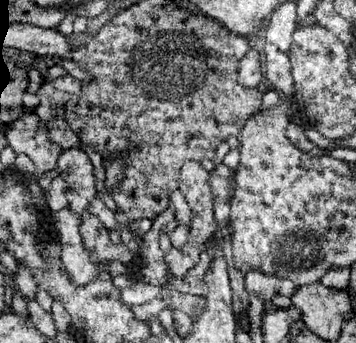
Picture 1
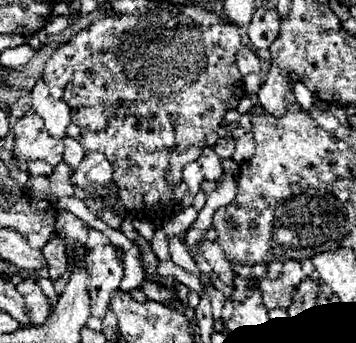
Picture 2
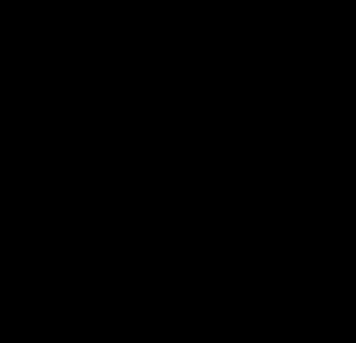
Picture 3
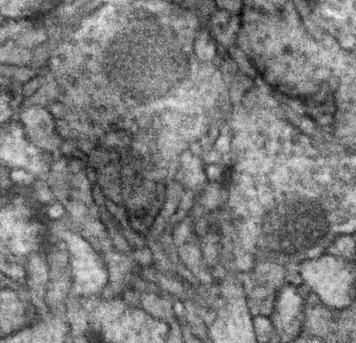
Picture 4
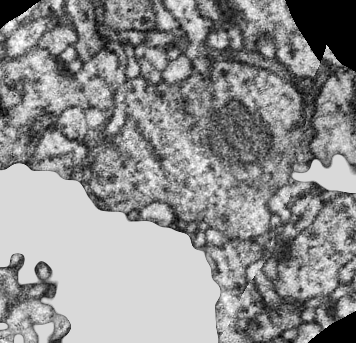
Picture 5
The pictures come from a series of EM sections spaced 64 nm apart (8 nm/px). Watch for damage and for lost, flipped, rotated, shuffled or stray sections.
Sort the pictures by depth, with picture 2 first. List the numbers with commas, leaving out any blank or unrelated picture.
2, 4, 1, 5

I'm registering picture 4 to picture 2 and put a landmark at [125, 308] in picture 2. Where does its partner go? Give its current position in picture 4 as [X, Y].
[108, 315]

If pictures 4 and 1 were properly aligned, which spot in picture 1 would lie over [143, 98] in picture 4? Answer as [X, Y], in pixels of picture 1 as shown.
[158, 103]

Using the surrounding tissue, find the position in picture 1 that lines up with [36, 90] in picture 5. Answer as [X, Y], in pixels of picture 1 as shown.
[17, 205]

